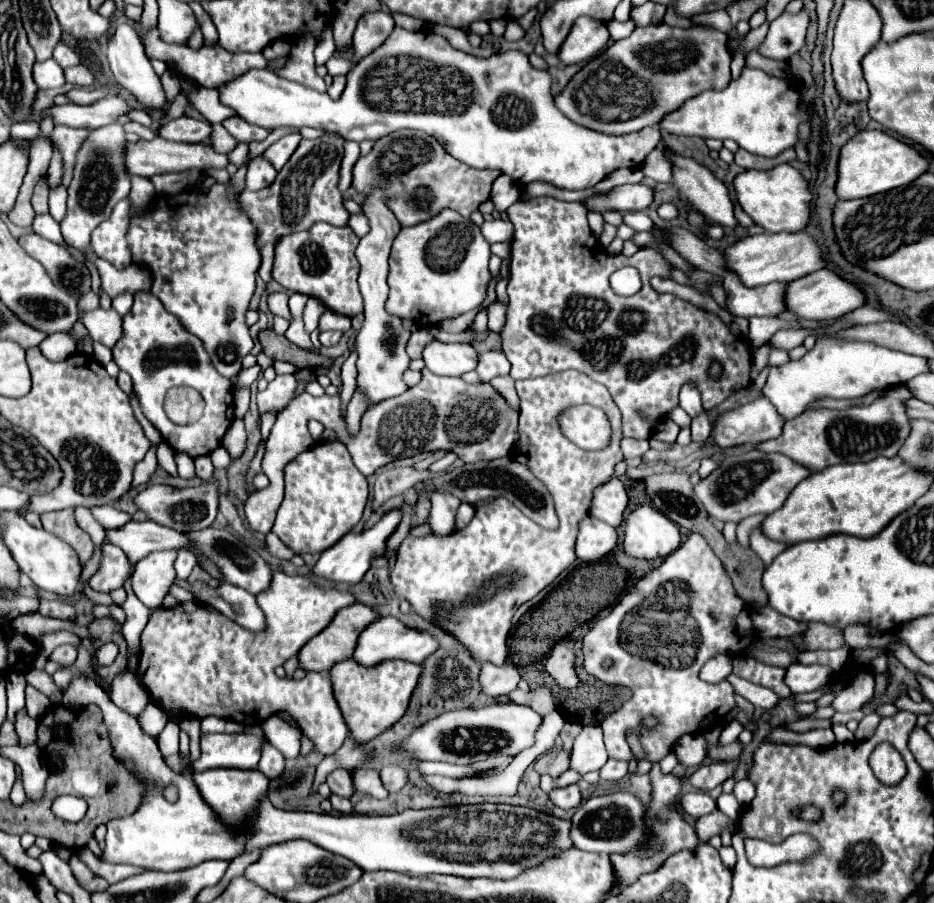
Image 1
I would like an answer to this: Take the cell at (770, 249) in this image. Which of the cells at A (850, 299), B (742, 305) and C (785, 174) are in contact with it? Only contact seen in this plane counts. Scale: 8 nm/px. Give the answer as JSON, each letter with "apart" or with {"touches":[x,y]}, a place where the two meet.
{"A":{"touches":[806,274]},"B":{"touches":[755,285]},"C":{"touches":[784,231]}}

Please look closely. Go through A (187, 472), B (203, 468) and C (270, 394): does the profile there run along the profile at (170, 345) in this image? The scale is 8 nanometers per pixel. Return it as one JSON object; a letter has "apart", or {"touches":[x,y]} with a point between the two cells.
{"A":{"touches":[185,453]},"B":{"touches":[201,455]},"C":"apart"}

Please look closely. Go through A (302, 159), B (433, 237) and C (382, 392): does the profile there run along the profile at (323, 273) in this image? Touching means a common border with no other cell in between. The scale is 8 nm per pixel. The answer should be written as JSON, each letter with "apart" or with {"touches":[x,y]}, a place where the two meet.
{"A":{"touches":[299,231]},"B":"apart","C":{"touches":[358,274]}}

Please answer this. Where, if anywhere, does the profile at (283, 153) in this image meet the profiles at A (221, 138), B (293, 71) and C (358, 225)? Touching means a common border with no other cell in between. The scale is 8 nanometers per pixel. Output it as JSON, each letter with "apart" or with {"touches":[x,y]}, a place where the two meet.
{"A":"apart","B":"apart","C":"apart"}

